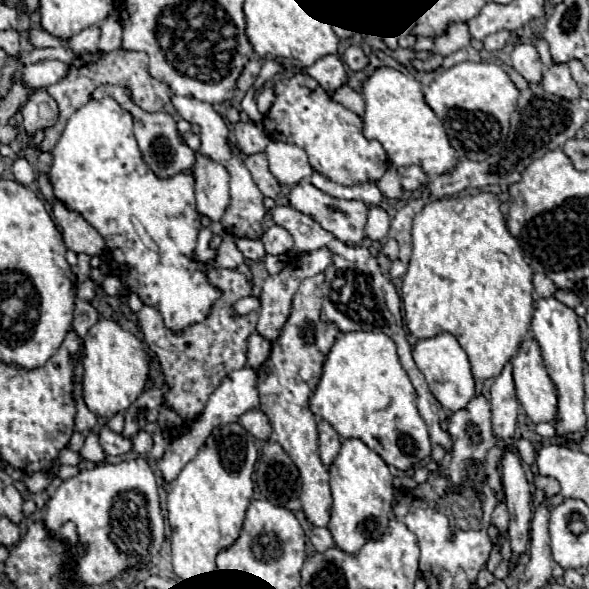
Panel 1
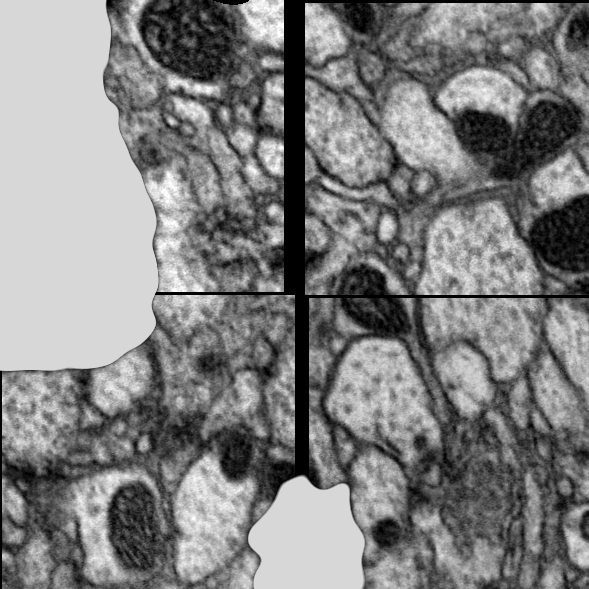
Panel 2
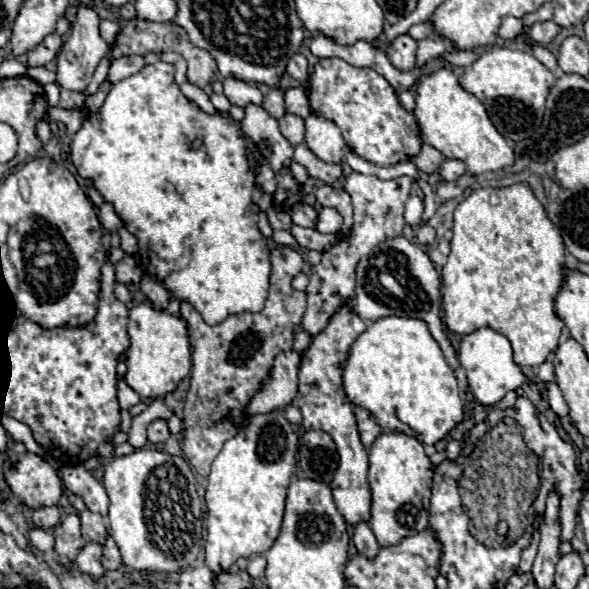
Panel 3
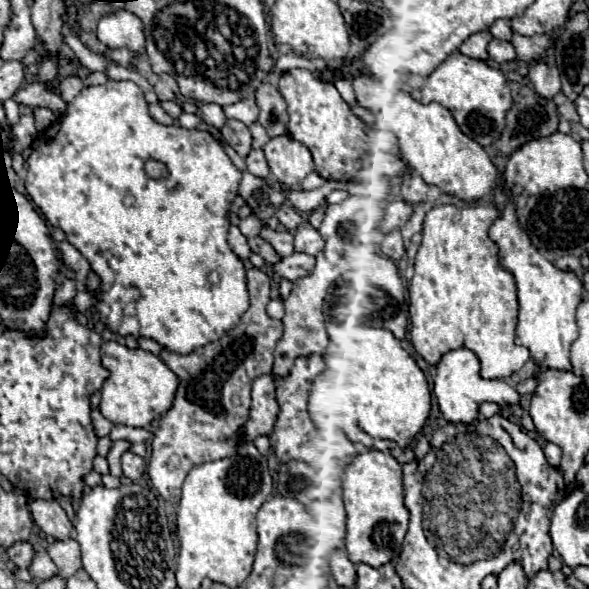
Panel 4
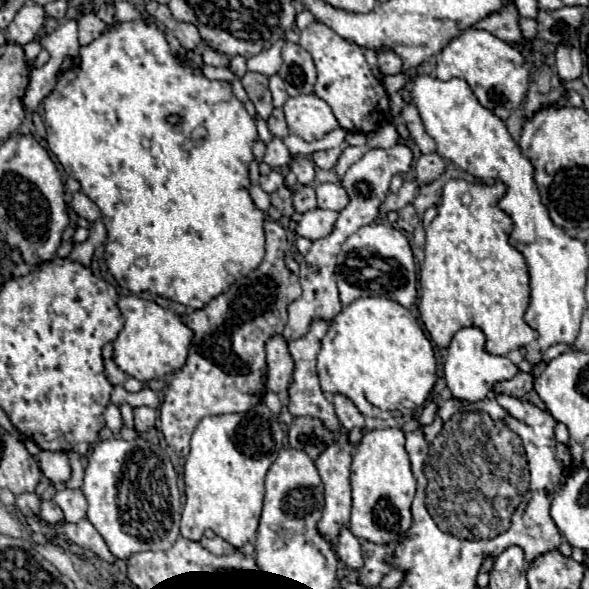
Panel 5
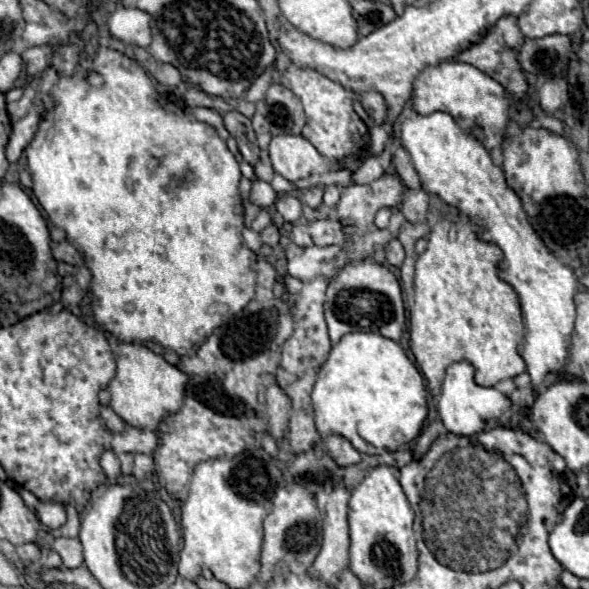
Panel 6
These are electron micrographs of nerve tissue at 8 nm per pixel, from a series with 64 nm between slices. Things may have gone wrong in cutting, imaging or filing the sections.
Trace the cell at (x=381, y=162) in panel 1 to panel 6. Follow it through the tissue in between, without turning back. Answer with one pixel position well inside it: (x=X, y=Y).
(x=334, y=129)

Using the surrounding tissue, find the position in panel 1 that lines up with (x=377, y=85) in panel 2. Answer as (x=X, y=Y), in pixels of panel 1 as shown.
(x=367, y=83)

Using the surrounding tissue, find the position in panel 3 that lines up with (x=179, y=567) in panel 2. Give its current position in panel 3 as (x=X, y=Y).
(x=209, y=548)

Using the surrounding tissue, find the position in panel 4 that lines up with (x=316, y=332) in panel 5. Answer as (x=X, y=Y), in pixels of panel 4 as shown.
(x=307, y=376)

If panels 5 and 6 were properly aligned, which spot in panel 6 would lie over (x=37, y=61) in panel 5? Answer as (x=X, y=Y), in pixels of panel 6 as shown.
(x=18, y=109)

